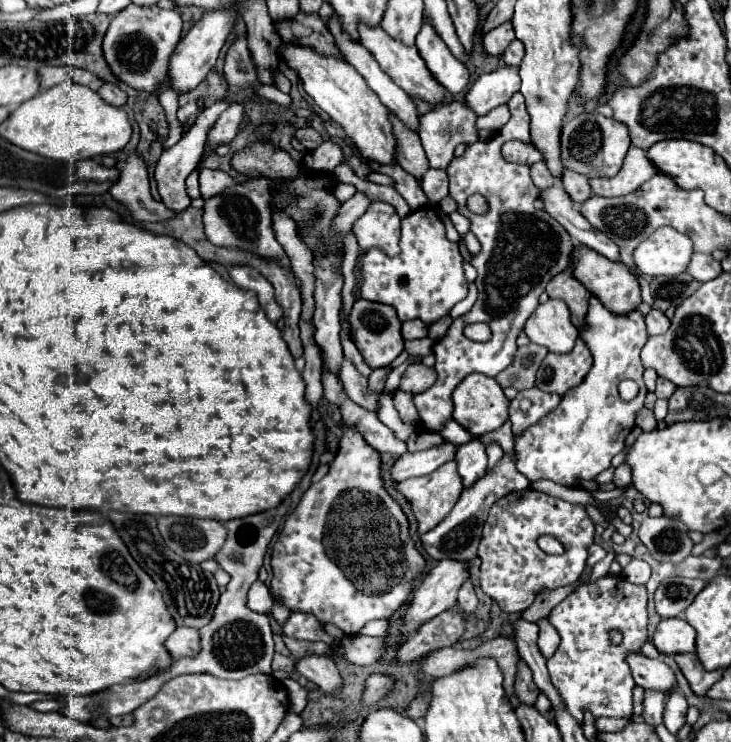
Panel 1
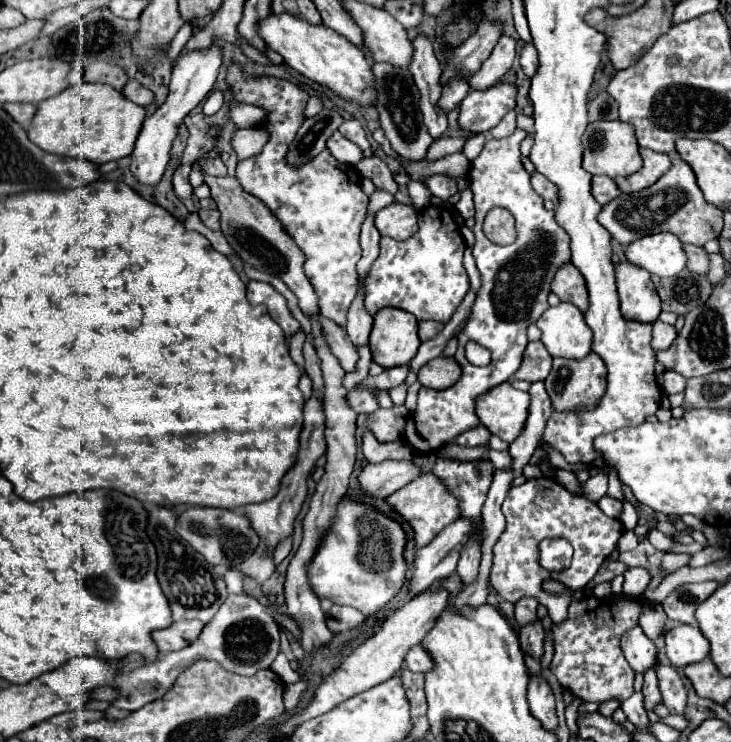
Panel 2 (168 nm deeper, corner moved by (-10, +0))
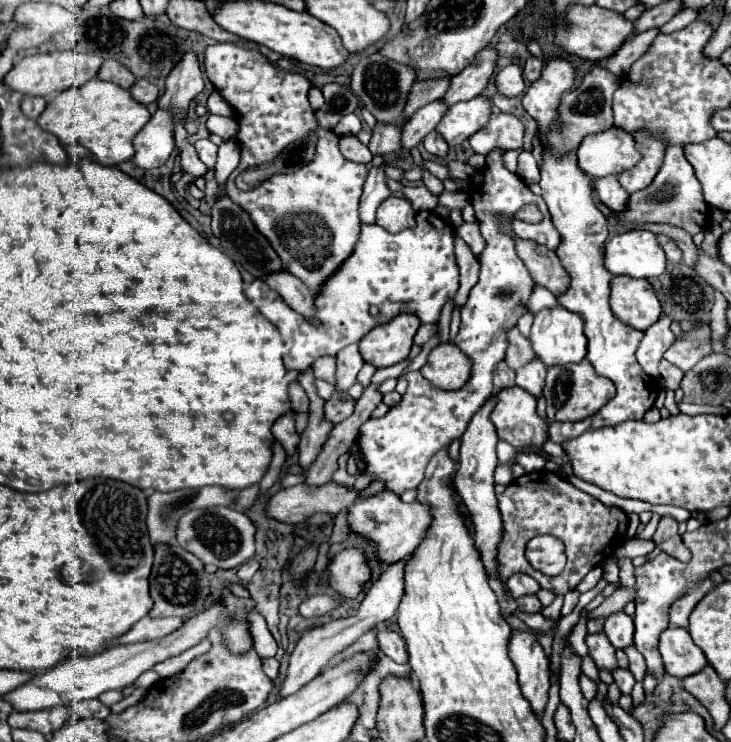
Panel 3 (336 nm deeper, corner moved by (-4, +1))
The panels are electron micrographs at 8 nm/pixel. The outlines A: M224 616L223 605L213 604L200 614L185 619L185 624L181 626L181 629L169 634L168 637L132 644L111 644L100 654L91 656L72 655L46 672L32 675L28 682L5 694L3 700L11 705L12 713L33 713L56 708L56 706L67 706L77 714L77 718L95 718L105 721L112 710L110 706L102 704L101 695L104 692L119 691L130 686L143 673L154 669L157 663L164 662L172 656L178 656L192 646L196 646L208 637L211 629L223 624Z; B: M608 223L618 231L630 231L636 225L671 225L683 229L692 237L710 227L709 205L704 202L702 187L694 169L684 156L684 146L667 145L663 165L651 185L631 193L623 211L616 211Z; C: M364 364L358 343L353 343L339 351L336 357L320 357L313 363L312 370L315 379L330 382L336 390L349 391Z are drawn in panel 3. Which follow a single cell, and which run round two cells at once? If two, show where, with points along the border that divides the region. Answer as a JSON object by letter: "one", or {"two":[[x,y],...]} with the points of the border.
{"A":{"two":[[100,698],[74,701],[69,706]]},"B":"one","C":{"two":[[336,357],[335,371],[336,385]]}}

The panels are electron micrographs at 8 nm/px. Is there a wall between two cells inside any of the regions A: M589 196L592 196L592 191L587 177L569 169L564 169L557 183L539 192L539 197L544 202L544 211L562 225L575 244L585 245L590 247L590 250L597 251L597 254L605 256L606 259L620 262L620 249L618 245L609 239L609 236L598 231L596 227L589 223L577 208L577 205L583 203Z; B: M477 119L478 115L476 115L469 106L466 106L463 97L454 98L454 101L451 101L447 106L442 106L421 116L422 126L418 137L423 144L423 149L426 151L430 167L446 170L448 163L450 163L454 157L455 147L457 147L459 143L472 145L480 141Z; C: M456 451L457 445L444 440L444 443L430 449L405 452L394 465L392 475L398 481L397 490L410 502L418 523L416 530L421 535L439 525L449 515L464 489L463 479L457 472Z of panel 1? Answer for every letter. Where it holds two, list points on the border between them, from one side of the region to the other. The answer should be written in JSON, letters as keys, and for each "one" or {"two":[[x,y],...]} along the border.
{"A":{"two":[[559,181],[564,192],[576,205]]},"B":"one","C":{"two":[[454,460],[448,460],[427,474],[413,476],[398,482]]}}

